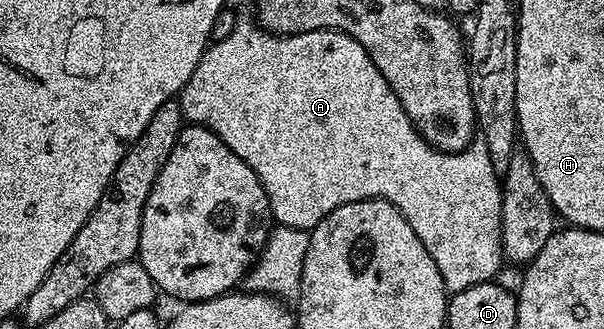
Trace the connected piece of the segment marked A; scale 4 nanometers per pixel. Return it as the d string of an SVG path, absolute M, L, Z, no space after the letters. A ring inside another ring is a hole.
M237 21L230 36L216 42L213 41L204 51L202 60L198 60L198 68L194 68L194 76L190 76L190 80L186 80L186 84L180 90L178 105L181 114L189 123L213 130L222 140L222 144L226 144L226 148L230 148L230 152L234 152L234 156L238 156L246 164L250 164L250 168L258 176L258 180L266 192L276 226L310 232L327 214L334 212L334 208L338 208L342 204L350 204L367 198L381 198L394 204L398 208L398 212L402 212L402 216L408 221L410 228L414 228L418 240L422 240L426 252L430 252L430 256L434 256L434 264L438 264L438 272L442 272L444 289L448 291L449 295L457 294L483 282L493 281L497 277L495 274L500 270L500 262L505 261L504 249L500 246L502 182L490 160L490 152L486 152L483 141L480 140L473 141L471 146L467 146L465 150L459 150L456 154L447 154L446 151L437 150L435 146L431 146L420 135L419 130L410 120L410 116L406 116L398 96L394 96L390 84L386 84L382 72L378 72L374 60L370 60L366 48L362 44L358 44L356 38L343 34L341 30L315 30L305 34L269 34L255 21Z

